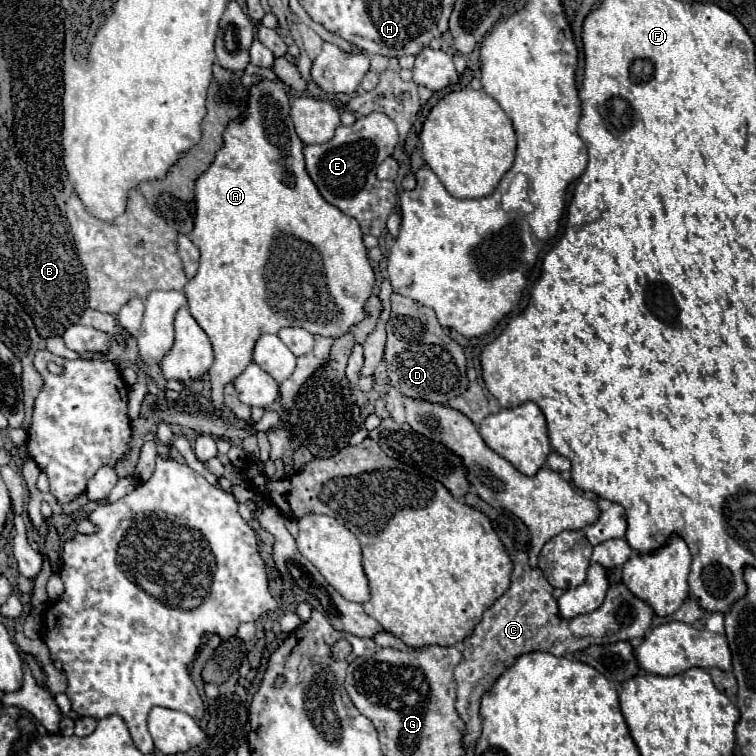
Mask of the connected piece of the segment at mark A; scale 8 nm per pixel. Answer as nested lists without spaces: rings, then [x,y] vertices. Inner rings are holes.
[[[263,80],[257,86],[251,88],[251,96],[249,96],[249,110],[243,122],[233,124],[225,130],[225,146],[217,152],[215,162],[211,164],[211,168],[197,180],[197,218],[195,218],[195,228],[191,232],[191,240],[193,244],[199,248],[201,252],[201,260],[199,260],[199,270],[195,274],[193,280],[187,282],[185,286],[185,296],[187,296],[187,306],[191,316],[197,320],[197,324],[205,330],[205,334],[209,336],[211,344],[213,344],[213,354],[215,354],[215,362],[209,368],[209,384],[211,384],[211,398],[215,406],[223,406],[223,388],[225,384],[233,382],[237,376],[241,376],[241,372],[253,362],[253,348],[255,342],[259,340],[261,334],[277,334],[281,328],[287,326],[297,326],[297,328],[305,328],[311,334],[317,336],[329,336],[329,338],[341,338],[345,332],[349,332],[351,326],[359,324],[367,312],[365,312],[365,304],[373,294],[373,286],[375,286],[375,272],[371,268],[371,262],[367,258],[367,248],[363,246],[363,234],[359,230],[357,220],[345,216],[341,210],[337,210],[335,206],[327,204],[323,200],[323,196],[319,194],[317,186],[313,184],[313,180],[309,178],[307,170],[305,170],[305,160],[303,160],[303,142],[299,140],[299,136],[293,130],[293,122],[289,116],[289,98],[285,94],[285,86],[281,82],[271,82],[271,80]]]

